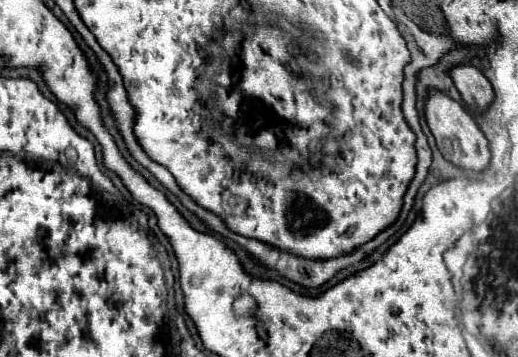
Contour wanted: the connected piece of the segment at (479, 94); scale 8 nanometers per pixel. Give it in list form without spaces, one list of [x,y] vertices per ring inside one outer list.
[[[457,65],[449,71],[457,91],[461,93],[463,101],[473,111],[483,111],[491,103],[493,87],[487,81],[487,77],[473,65]]]

